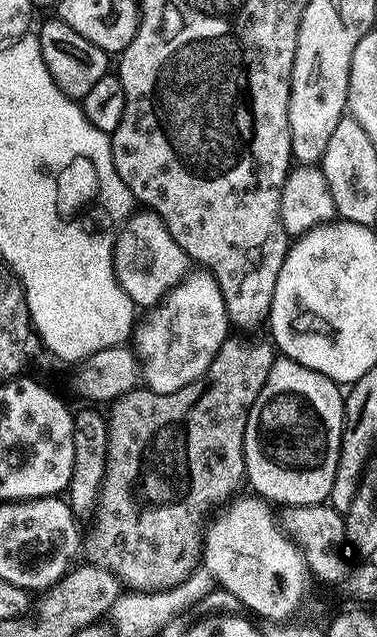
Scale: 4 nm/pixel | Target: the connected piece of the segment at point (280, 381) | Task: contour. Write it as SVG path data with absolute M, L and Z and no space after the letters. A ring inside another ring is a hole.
M273 358L266 381L254 401L244 434L244 470L247 482L257 496L273 504L305 507L324 503L332 494L338 469L340 442L344 432L344 400L341 388L314 369L303 367L293 359Z

